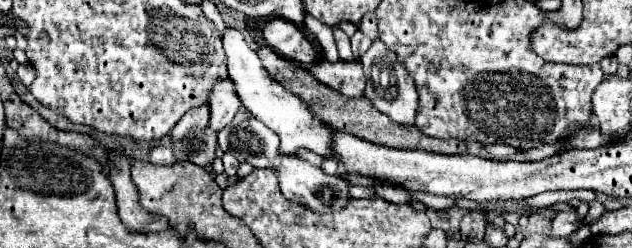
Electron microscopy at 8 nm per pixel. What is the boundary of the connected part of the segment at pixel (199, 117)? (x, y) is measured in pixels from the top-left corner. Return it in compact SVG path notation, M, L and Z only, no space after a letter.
M199 106L199 108L193 108L189 110L181 122L177 122L177 126L171 130L171 136L175 140L183 140L185 134L189 134L189 130L195 130L195 128L205 128L209 122L209 106Z

